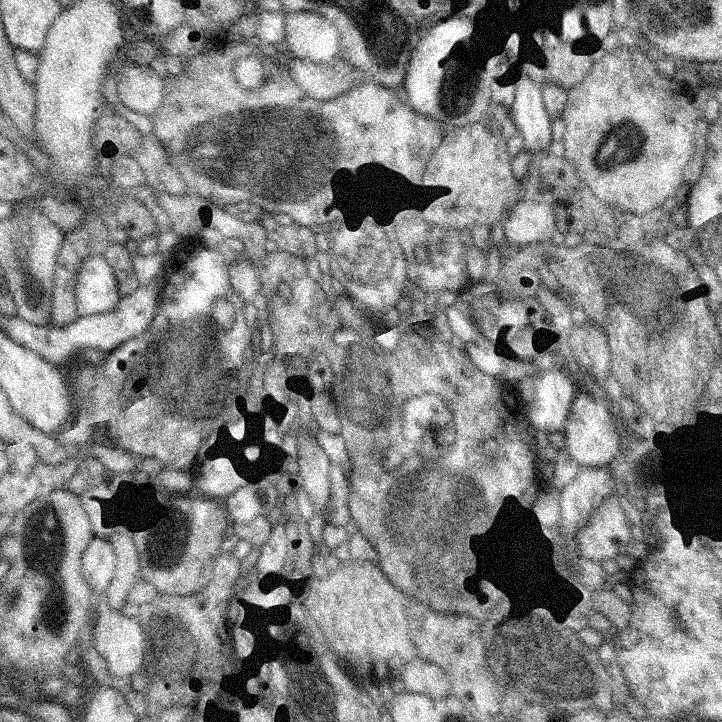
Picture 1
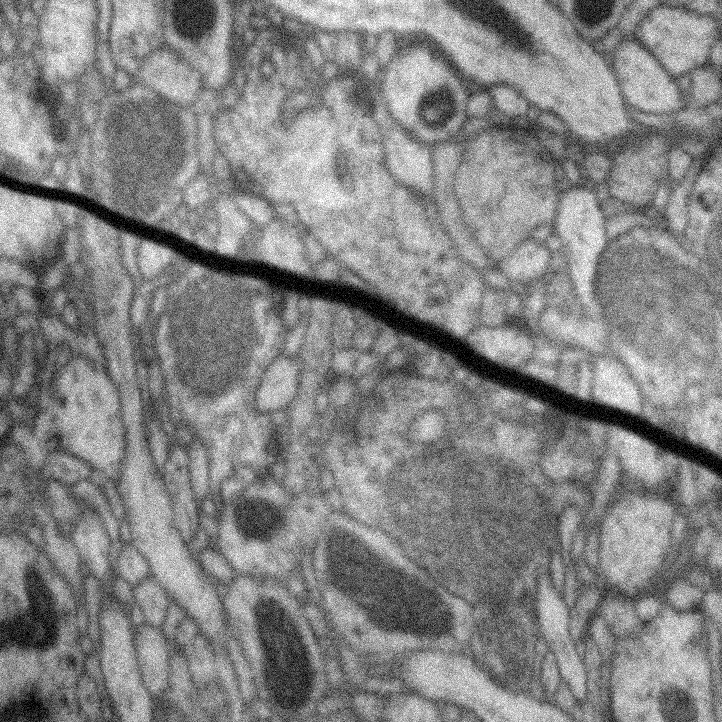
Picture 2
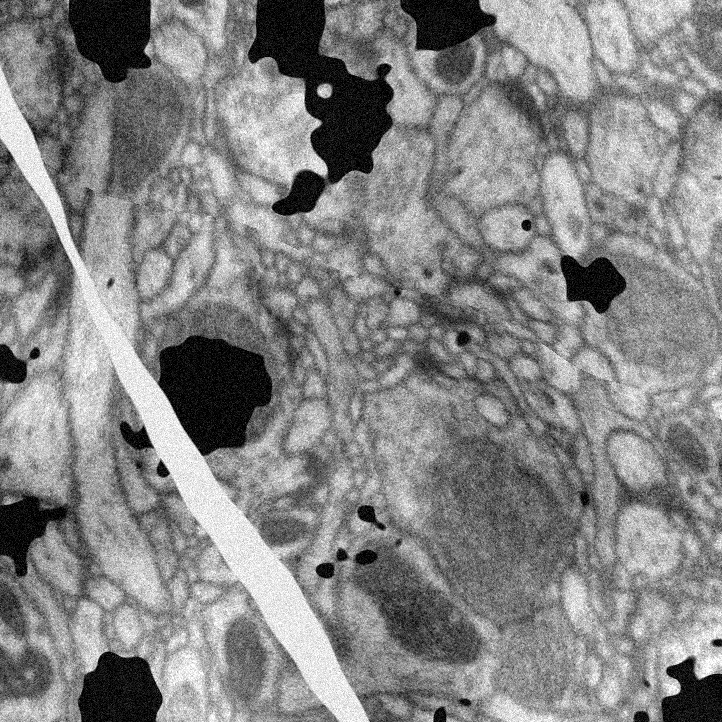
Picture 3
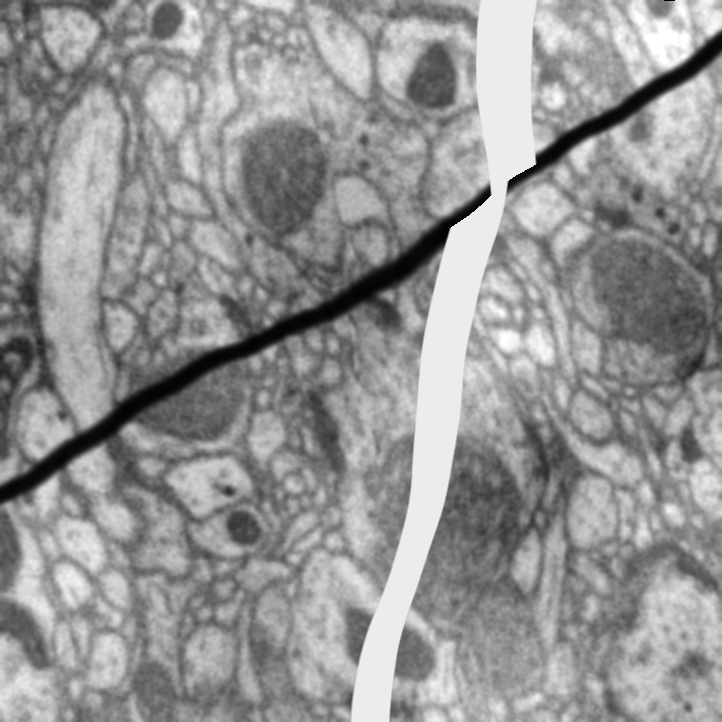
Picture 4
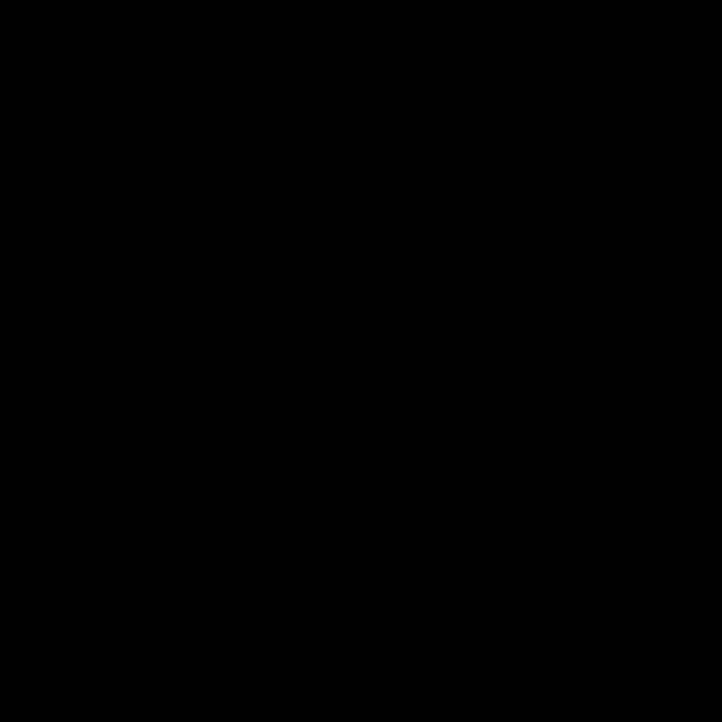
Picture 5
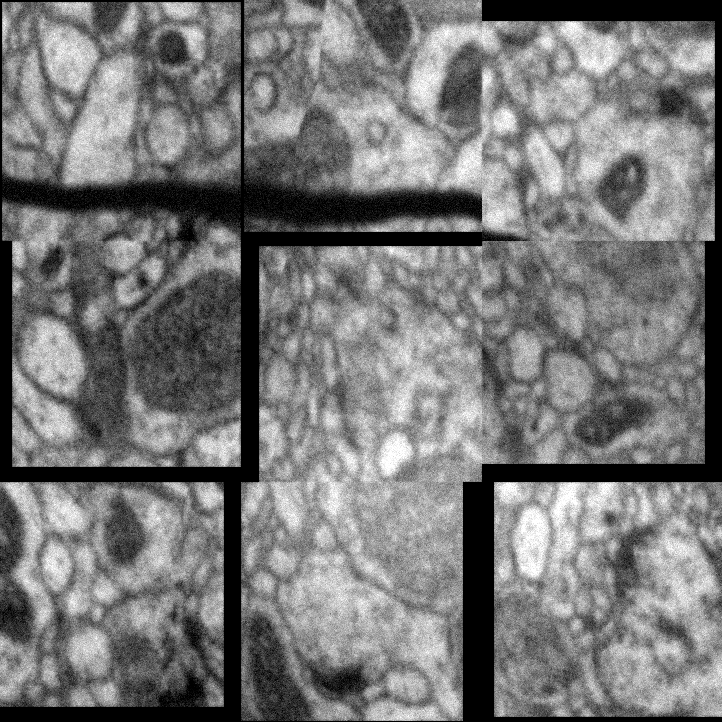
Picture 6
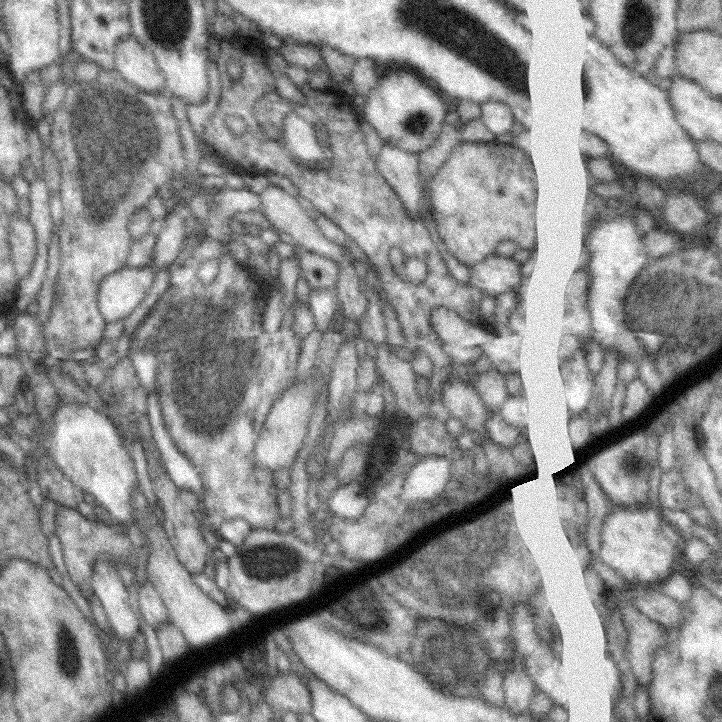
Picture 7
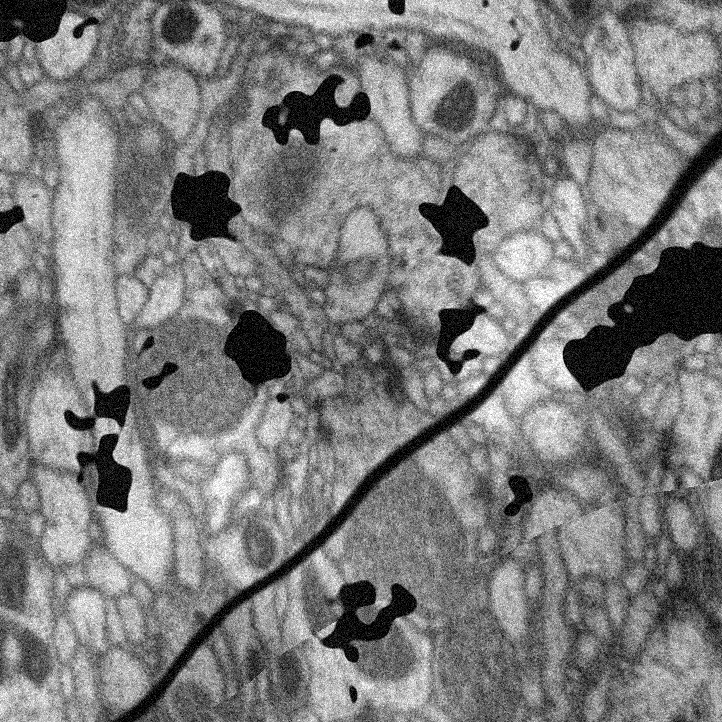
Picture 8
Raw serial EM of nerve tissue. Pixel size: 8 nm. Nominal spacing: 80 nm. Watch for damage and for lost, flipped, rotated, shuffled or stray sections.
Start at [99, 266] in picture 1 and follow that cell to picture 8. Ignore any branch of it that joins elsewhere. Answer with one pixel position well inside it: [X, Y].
[131, 293]

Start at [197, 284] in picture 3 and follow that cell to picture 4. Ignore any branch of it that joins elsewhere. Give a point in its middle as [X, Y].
[163, 317]

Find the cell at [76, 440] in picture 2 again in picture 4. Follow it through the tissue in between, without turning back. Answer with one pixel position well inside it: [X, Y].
[48, 437]

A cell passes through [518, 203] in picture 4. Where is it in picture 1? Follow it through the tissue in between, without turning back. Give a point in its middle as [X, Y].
[533, 224]

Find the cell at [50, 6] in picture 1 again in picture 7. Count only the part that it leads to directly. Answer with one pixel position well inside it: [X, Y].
[31, 14]

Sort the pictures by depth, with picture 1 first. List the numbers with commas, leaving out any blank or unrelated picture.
1, 6, 4, 8, 3, 2, 7

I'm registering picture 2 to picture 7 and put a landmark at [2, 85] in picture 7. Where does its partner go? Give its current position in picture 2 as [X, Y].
[36, 97]

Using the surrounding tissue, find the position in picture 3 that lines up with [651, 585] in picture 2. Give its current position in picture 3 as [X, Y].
[688, 585]

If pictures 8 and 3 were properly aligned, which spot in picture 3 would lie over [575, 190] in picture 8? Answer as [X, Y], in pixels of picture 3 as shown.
[565, 155]

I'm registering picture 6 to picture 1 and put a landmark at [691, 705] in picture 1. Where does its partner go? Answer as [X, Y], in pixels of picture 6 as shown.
[660, 702]

